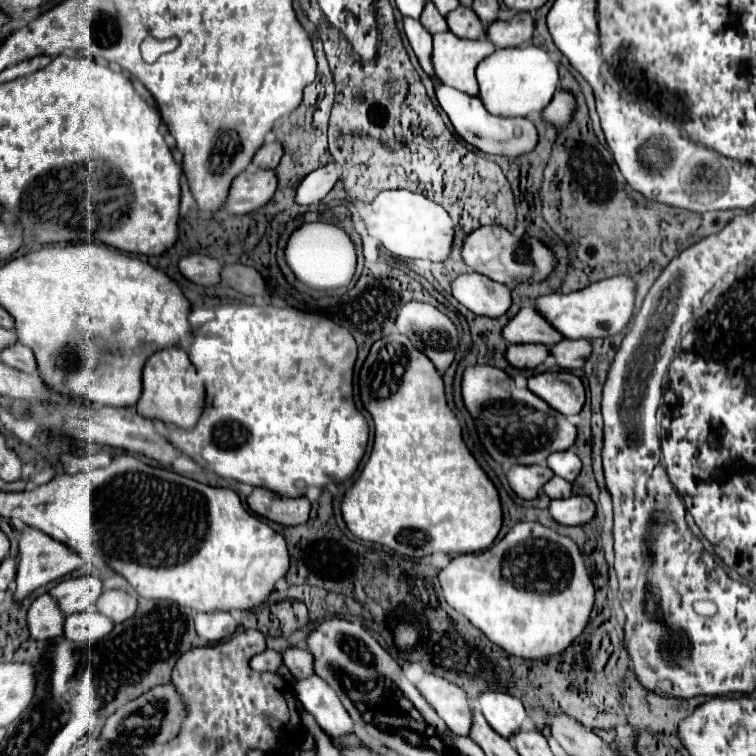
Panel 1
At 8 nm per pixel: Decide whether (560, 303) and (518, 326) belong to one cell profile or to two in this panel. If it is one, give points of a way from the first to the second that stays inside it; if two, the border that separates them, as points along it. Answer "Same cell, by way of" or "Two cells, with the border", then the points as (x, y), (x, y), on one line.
Two cells, with the border (530, 302), (535, 311), (538, 311), (542, 318), (545, 318), (548, 324), (555, 328), (555, 331), (560, 332), (563, 338)

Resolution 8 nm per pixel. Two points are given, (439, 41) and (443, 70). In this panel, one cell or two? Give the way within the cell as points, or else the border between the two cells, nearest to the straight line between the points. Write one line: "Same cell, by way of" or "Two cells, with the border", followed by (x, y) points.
Same cell, by way of (440, 56)

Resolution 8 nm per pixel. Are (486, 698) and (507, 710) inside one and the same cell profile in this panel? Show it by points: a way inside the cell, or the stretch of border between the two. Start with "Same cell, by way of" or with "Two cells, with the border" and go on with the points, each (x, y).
Same cell, by way of (497, 706)

